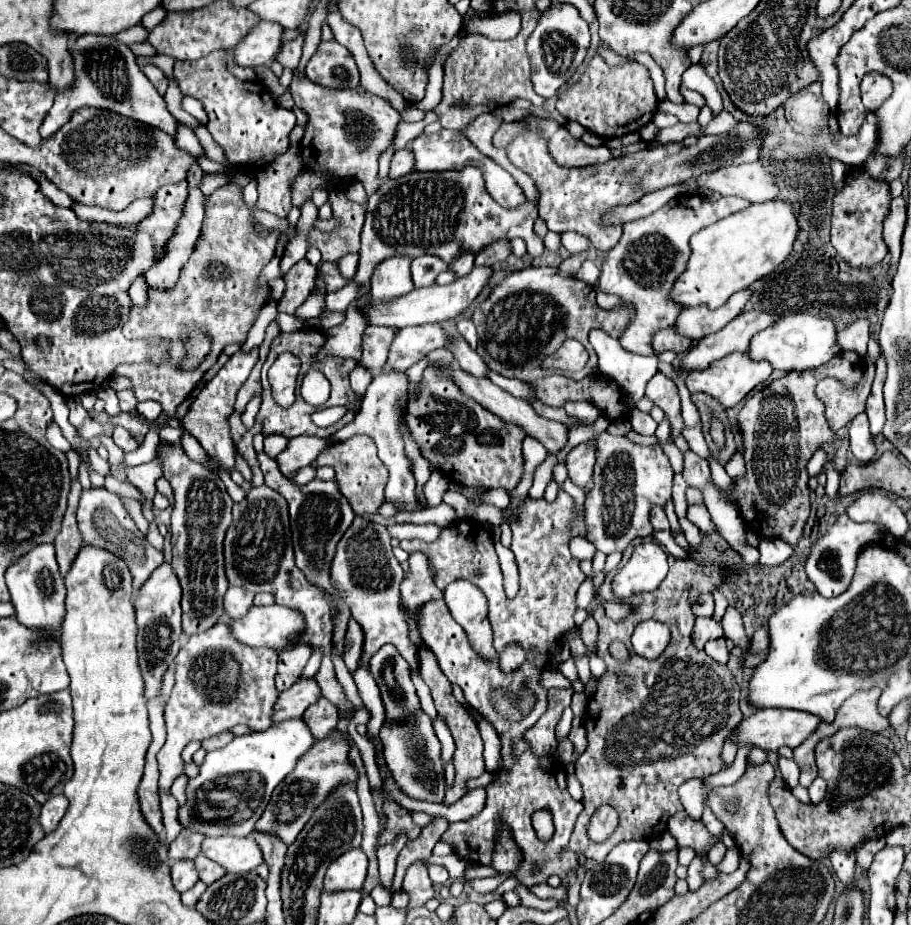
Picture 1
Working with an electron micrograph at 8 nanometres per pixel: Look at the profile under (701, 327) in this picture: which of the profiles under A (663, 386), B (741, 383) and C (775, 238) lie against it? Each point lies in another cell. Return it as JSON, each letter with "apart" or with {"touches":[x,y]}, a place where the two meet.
{"A":"apart","B":"apart","C":{"touches":[718,306]}}

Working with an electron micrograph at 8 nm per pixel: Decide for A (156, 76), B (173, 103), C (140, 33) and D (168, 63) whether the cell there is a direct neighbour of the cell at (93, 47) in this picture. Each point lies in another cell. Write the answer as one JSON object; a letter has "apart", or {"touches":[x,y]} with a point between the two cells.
{"A":{"touches":[150,82]},"B":{"touches":[168,109]},"C":{"touches":[122,41]},"D":{"touches":[137,62]}}

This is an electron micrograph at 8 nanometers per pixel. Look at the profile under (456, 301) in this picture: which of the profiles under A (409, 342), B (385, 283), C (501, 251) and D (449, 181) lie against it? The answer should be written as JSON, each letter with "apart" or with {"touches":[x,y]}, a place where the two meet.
{"A":{"touches":[420,325]},"B":{"touches":[393,300]},"C":{"touches":[482,265]},"D":{"touches":[364,312]}}

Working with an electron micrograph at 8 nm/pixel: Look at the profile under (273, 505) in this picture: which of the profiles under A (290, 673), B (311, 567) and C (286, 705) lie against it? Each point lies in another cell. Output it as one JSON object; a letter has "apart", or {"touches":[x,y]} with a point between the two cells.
{"A":{"touches":[305,644]},"B":{"touches":[291,539]},"C":{"touches":[319,685]}}

